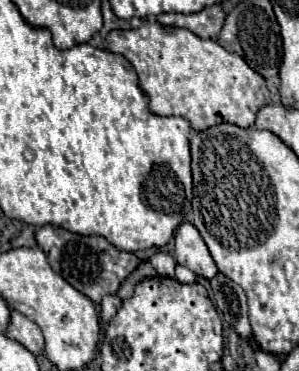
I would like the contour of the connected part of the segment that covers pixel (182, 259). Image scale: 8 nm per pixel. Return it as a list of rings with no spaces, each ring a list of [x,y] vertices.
[[[182,222],[176,230],[174,256],[180,266],[190,268],[196,276],[210,280],[218,274],[216,262],[212,260],[202,236],[190,222]]]

